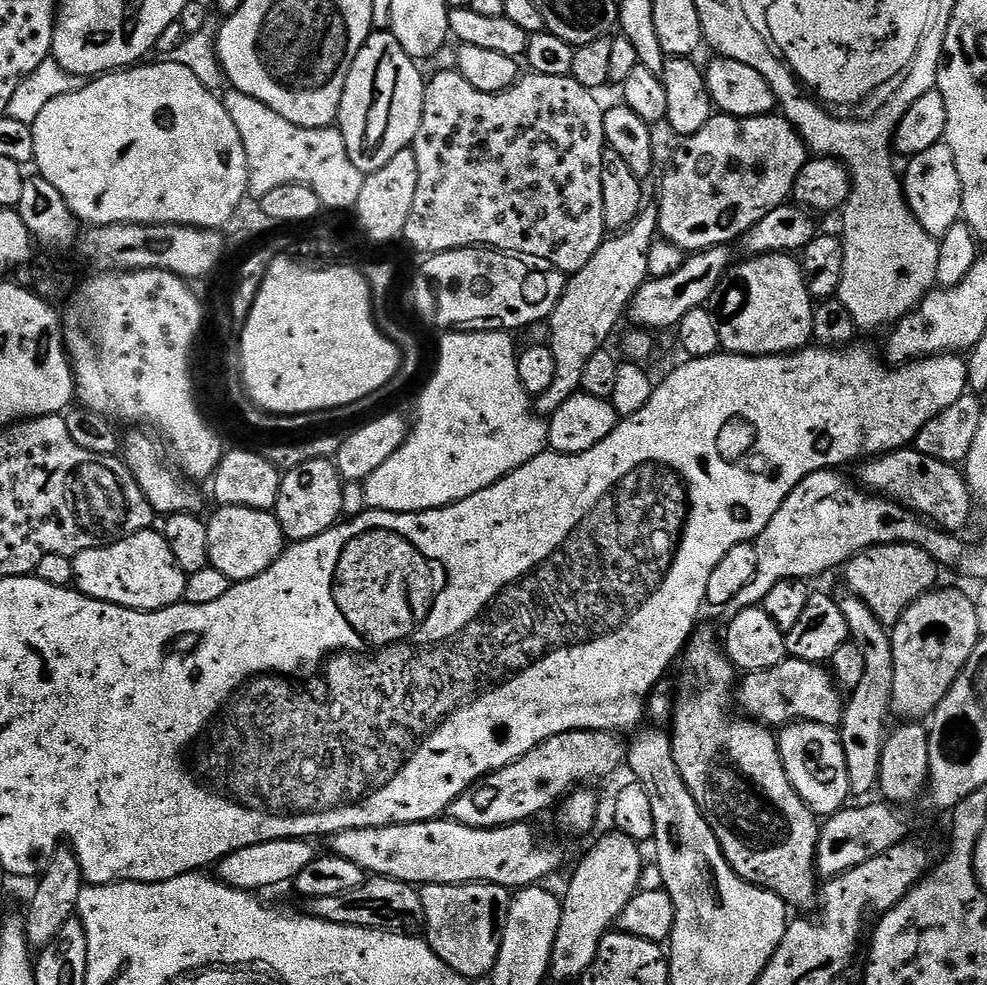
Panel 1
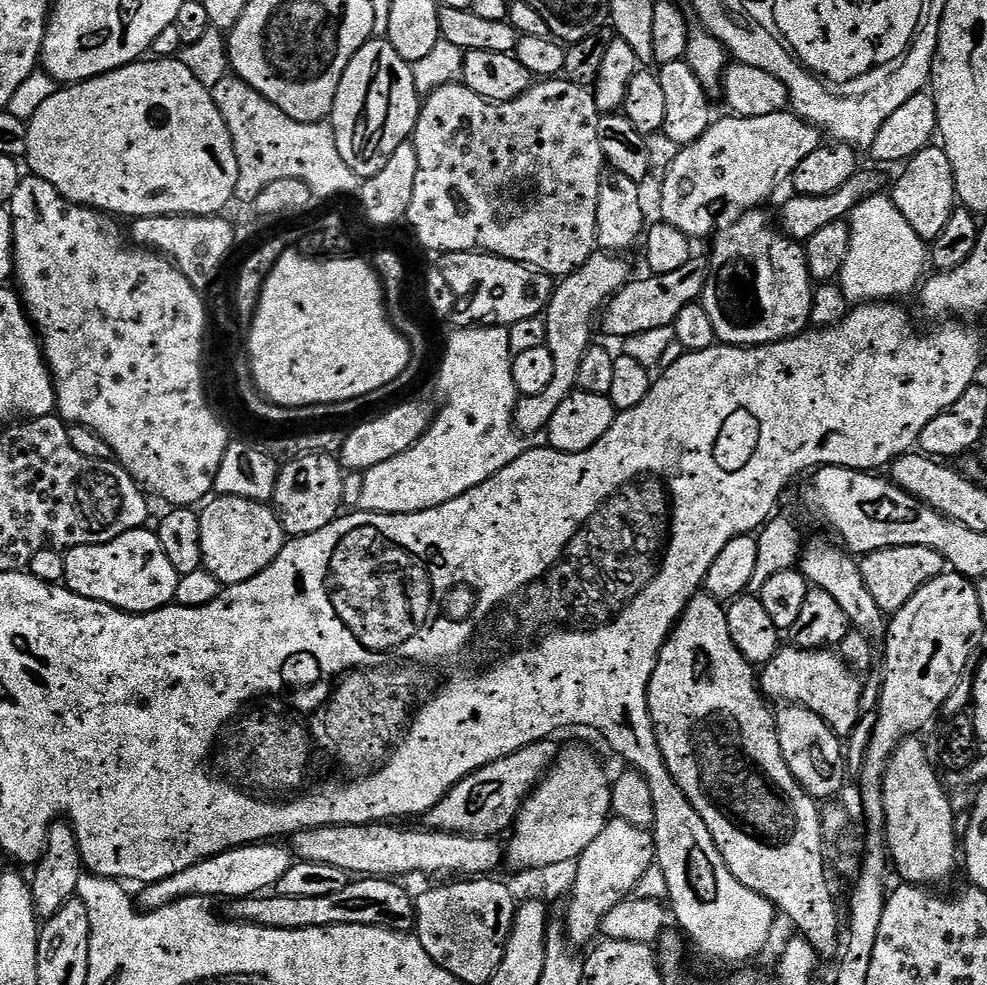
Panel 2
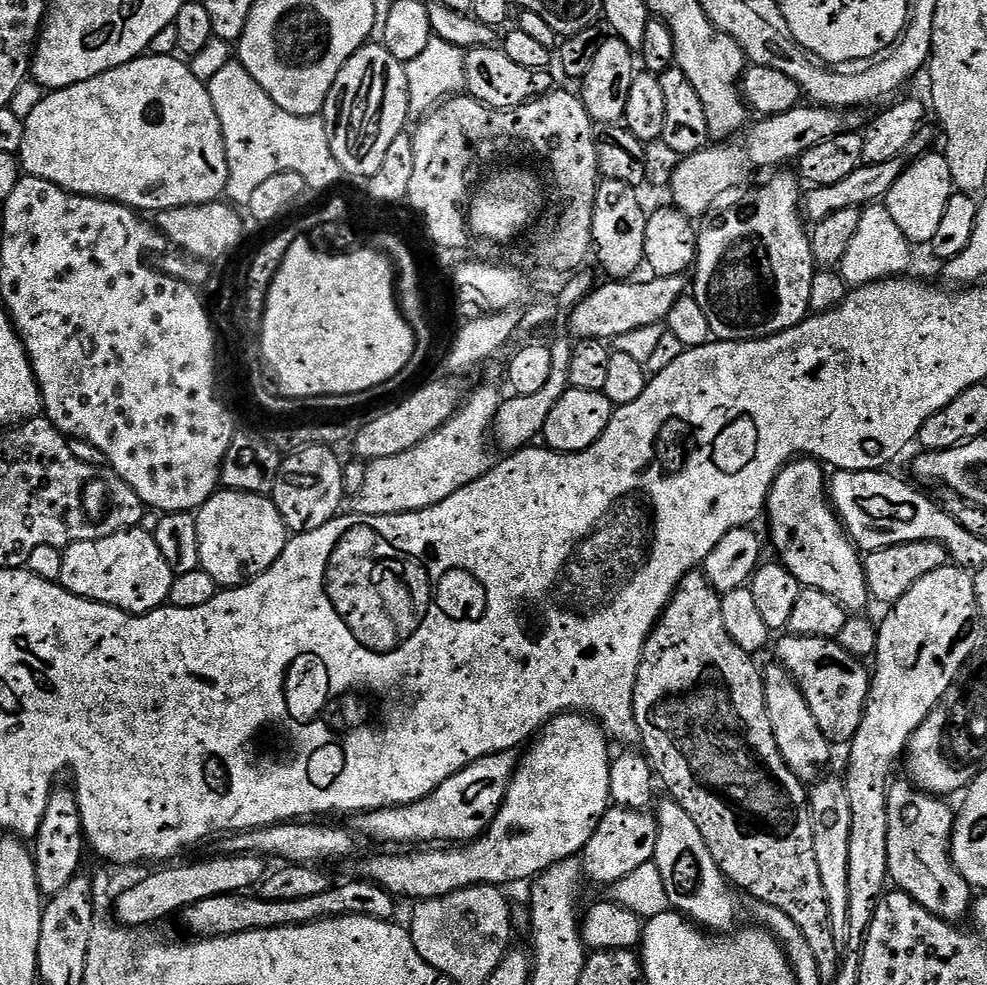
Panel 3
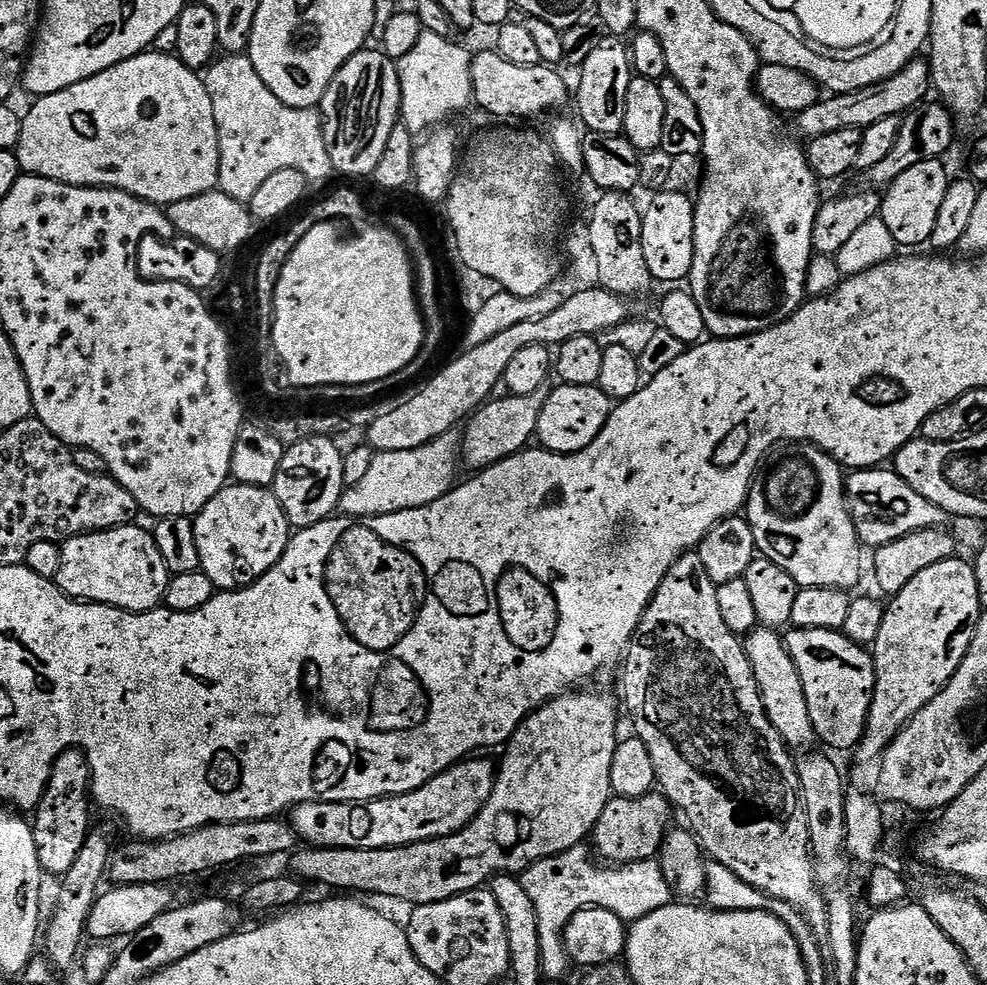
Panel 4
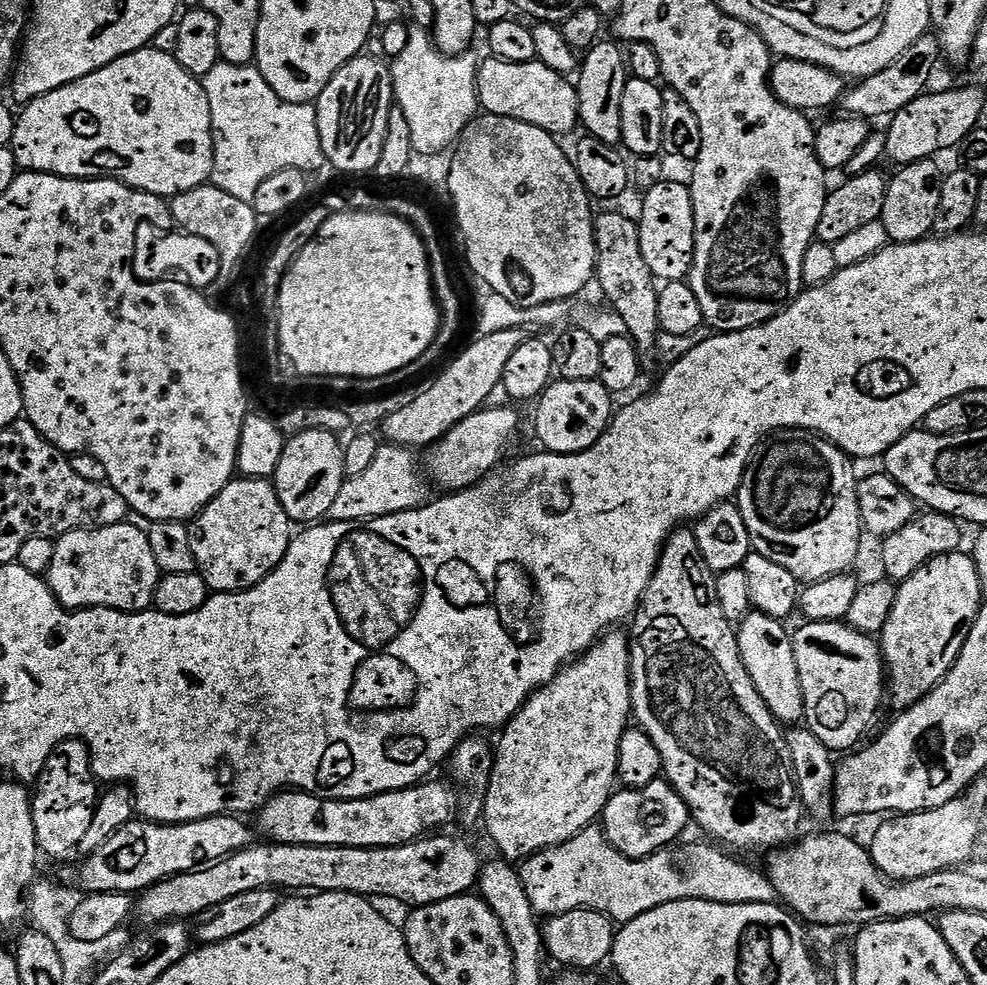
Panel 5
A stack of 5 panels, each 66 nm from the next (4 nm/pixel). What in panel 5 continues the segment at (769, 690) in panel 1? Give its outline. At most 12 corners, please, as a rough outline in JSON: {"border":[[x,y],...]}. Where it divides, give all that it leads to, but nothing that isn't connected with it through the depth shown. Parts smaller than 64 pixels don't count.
{"border":[[847,622],[792,645],[806,727],[833,753],[885,703],[884,654]]}

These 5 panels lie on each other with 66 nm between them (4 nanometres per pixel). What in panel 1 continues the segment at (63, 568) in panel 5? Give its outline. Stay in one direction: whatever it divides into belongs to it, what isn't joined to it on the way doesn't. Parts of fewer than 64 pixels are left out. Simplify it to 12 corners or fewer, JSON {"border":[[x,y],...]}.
{"border":[[139,532],[72,557],[76,591],[139,612],[181,603],[166,538]]}

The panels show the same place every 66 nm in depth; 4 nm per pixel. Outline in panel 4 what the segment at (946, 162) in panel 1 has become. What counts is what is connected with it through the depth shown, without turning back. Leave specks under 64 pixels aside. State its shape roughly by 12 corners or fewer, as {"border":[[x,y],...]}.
{"border":[[945,161],[889,184],[879,219],[904,250],[927,245],[946,198]]}

